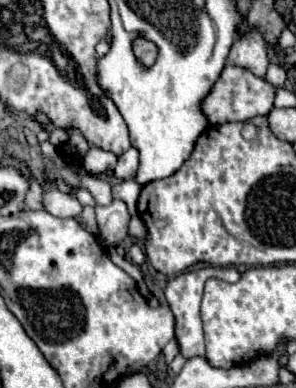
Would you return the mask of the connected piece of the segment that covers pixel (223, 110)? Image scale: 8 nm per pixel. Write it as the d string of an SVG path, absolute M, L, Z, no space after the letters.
M224 66L218 82L212 86L210 94L202 102L202 110L208 116L210 124L224 124L224 122L244 122L254 116L268 116L274 108L276 86L266 82L264 78L256 78L252 72L240 66Z

